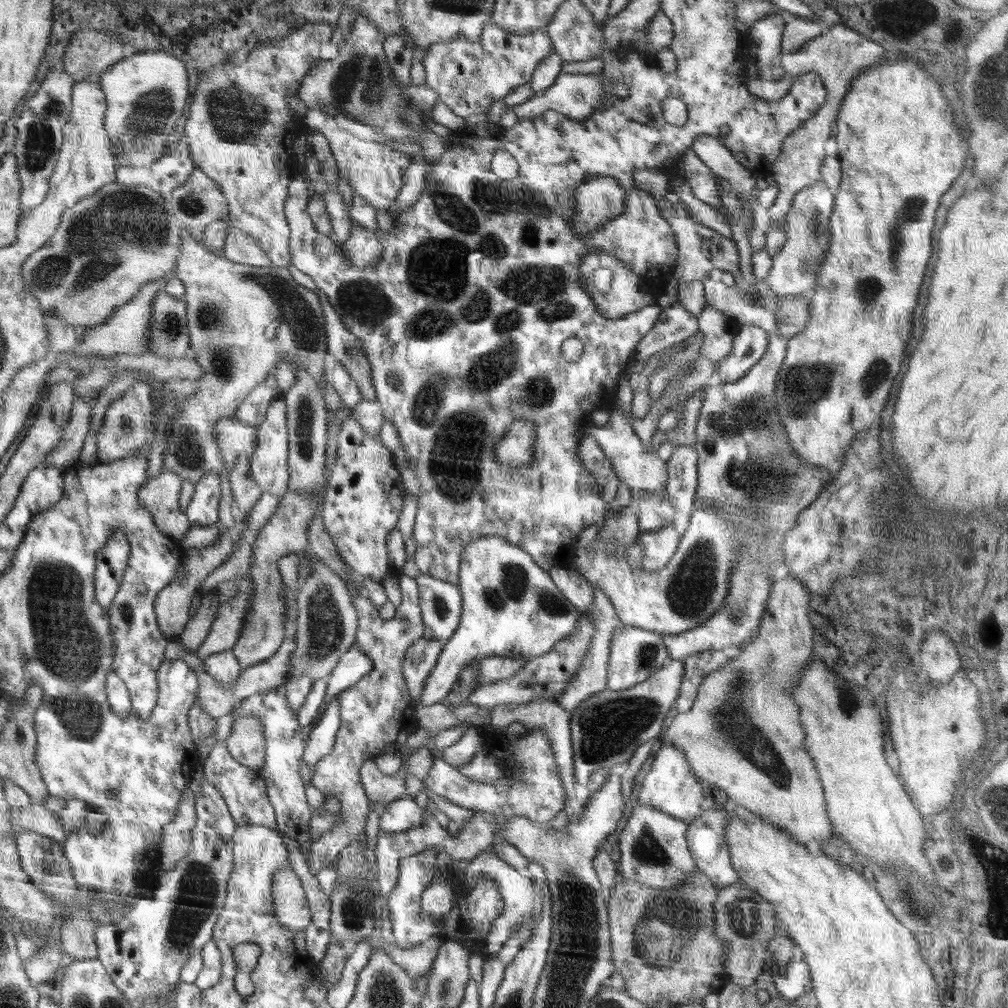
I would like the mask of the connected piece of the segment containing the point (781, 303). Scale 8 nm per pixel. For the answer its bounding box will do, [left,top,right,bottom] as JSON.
[772,295,810,337]

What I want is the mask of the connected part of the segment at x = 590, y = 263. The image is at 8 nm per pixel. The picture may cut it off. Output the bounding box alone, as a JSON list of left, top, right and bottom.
[579,250,656,318]

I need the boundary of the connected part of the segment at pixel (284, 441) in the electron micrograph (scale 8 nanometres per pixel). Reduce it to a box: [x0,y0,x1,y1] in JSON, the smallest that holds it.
[250,398,288,497]

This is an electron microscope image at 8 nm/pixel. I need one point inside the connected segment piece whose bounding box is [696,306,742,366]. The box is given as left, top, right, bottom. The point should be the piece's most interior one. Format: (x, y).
(719, 330)

